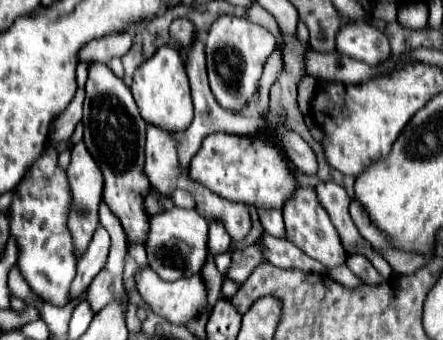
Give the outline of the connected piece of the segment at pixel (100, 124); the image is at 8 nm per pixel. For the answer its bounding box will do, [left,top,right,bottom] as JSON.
[83,63,149,243]

